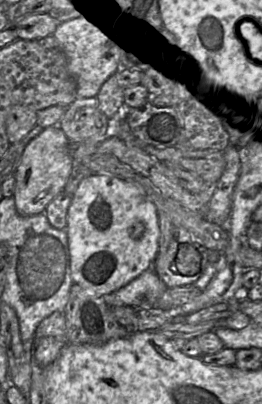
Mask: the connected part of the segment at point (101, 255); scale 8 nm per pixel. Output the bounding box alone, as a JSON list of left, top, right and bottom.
[66,173,161,296]

